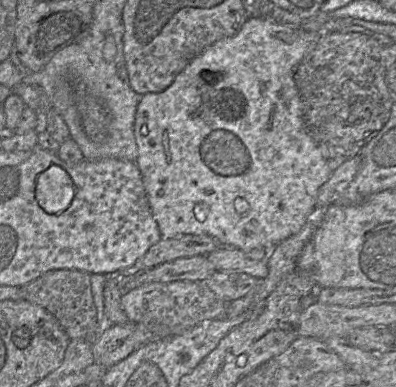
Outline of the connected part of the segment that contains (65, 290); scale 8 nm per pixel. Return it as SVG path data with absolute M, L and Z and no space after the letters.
M76 269L52 270L19 288L21 299L53 314L70 340L92 338L99 331L99 317L93 301L89 273Z

